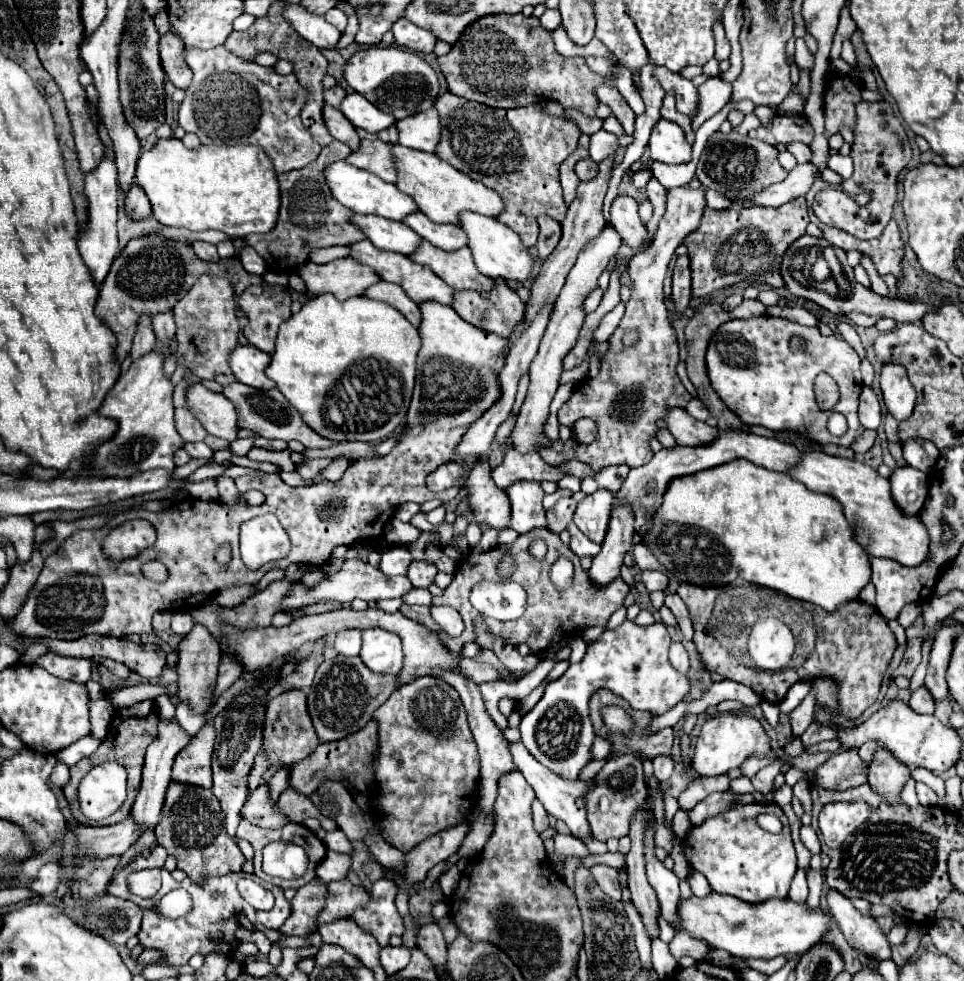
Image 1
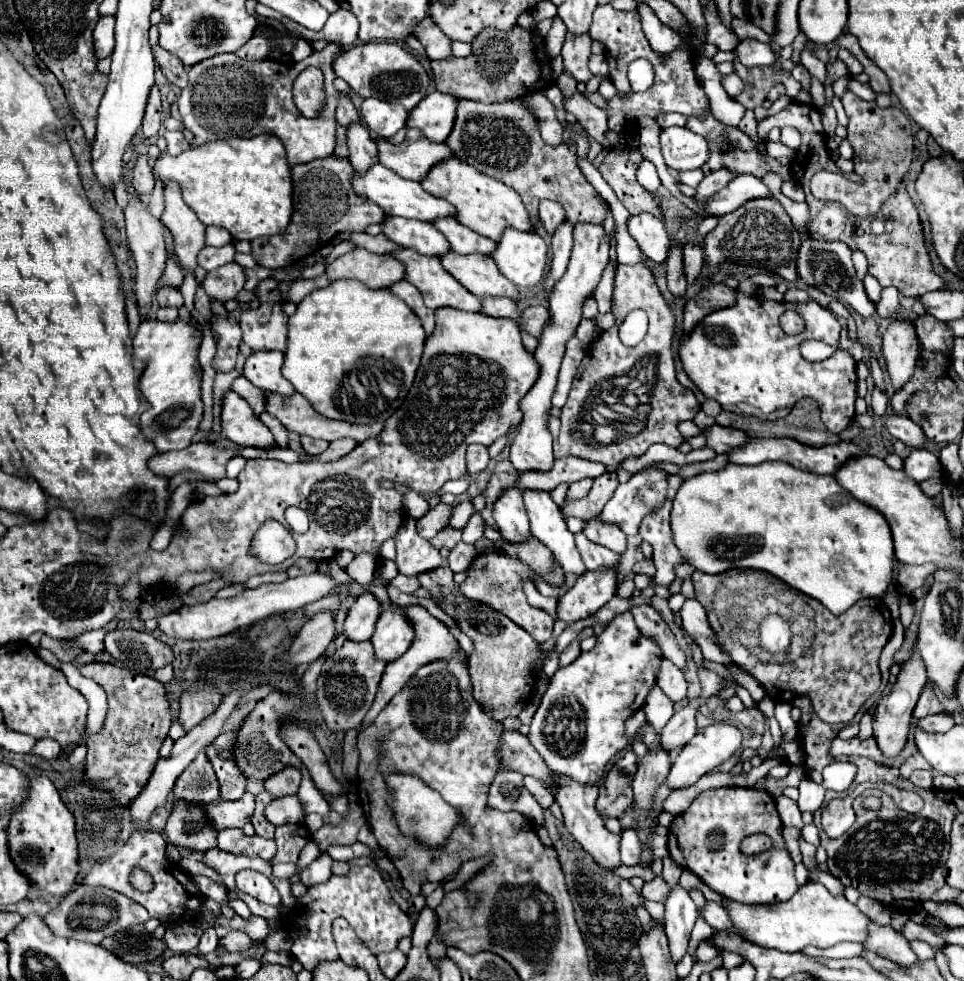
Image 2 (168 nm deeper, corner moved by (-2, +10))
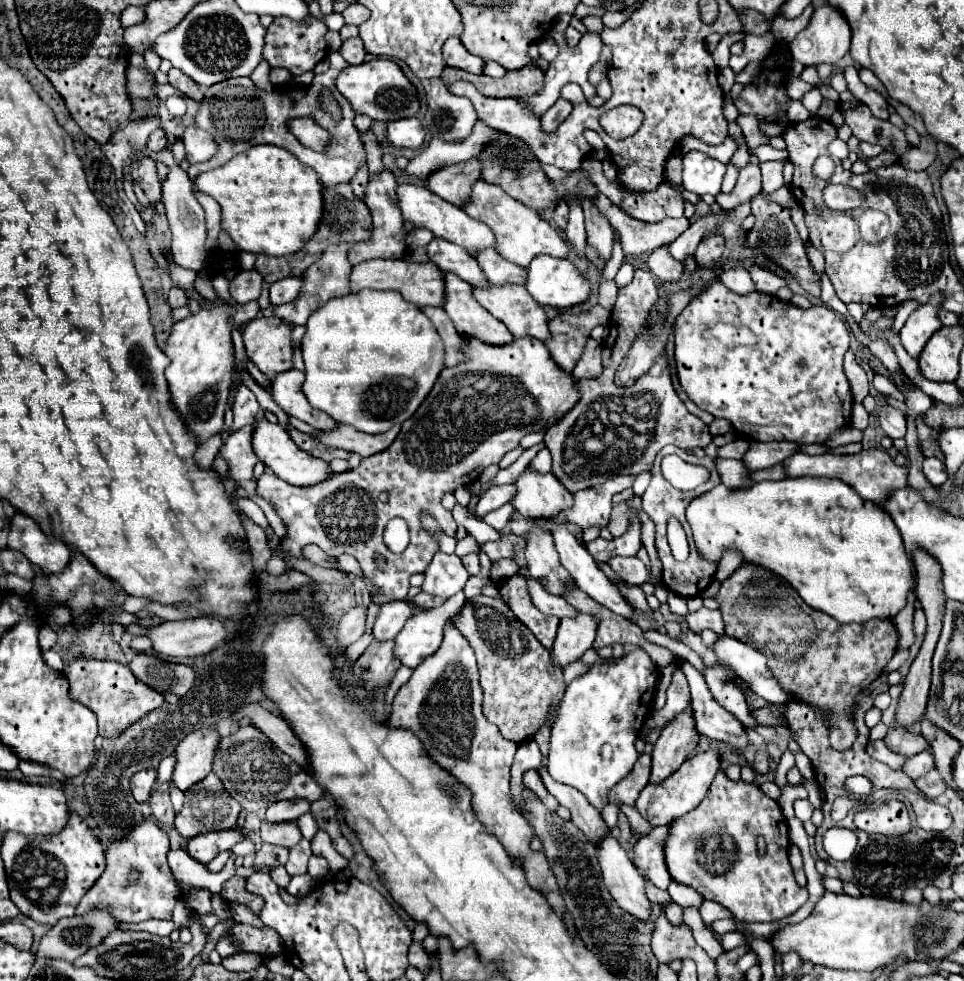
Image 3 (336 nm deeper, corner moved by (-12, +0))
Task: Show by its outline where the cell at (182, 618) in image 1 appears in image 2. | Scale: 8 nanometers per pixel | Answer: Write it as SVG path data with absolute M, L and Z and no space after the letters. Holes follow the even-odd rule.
M312 572L312 574L298 576L298 578L288 578L282 584L262 584L254 590L244 590L244 592L236 594L234 598L226 598L226 600L212 598L210 602L204 602L204 604L180 606L178 610L158 618L158 630L164 632L166 636L178 638L178 640L204 640L204 638L226 636L242 626L254 624L256 620L262 620L262 618L268 618L270 614L304 608L310 602L316 602L324 596L334 594L336 588L340 588L340 586L330 576L326 576L322 572Z

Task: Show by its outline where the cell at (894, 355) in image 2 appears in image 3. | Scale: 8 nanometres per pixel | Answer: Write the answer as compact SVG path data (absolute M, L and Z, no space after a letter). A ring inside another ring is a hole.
M934 294L930 298L930 302L926 302L924 306L918 306L906 320L906 324L902 326L900 330L900 342L904 346L904 350L914 358L918 360L928 338L942 328L940 320L936 318L938 310L940 310L940 300L942 296L940 294Z

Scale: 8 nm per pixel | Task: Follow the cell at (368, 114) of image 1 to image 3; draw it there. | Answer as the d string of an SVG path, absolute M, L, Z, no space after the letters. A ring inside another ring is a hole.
M402 118L402 120L392 120L388 122L386 128L388 140L396 148L418 148L424 142L424 128L418 118Z

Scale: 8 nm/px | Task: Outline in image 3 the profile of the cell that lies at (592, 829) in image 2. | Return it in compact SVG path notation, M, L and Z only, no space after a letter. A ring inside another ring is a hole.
M612 834L600 846L594 844L594 848L598 852L604 886L612 898L628 914L646 920L650 916L650 900L644 894L644 876L636 870L626 848Z

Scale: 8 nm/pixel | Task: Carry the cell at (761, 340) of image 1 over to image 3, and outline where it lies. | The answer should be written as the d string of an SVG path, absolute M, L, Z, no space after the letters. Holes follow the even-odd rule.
M716 280L678 316L674 336L674 358L684 392L714 418L730 420L740 436L760 442L790 440L796 444L822 444L834 432L850 426L854 396L842 368L844 354L850 348L850 332L828 306L802 310L760 292L740 296Z

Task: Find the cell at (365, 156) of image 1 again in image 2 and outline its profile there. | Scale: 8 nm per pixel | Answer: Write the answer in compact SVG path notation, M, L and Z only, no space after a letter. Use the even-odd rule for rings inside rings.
M408 128L406 140L400 146L390 144L388 140L378 140L380 162L410 180L424 180L434 164L440 164L452 158L452 150L444 142L428 140L418 128Z

